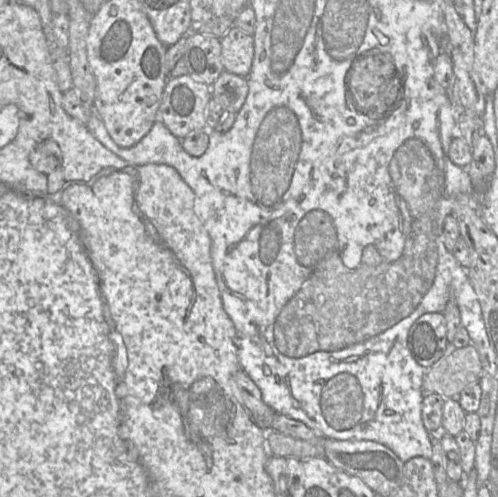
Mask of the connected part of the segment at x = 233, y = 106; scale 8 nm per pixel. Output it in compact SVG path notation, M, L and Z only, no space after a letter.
M223 71L211 86L211 97L224 110L237 113L245 103L249 91L246 77Z

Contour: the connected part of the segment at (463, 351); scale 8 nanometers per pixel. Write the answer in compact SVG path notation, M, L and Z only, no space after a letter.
M472 343L460 349L450 349L426 370L424 394L458 397L465 388L479 381L481 372L480 354Z

